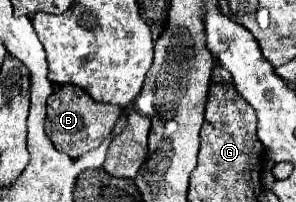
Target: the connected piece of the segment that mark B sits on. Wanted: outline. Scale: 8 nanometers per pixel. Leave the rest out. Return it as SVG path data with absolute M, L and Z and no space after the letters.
M64 85L58 87L58 91L54 91L48 97L48 115L44 131L58 151L64 151L68 157L80 157L86 151L96 149L110 135L120 115L122 115L120 107L110 103L96 103L94 99L88 99L88 95L80 91L80 87Z

